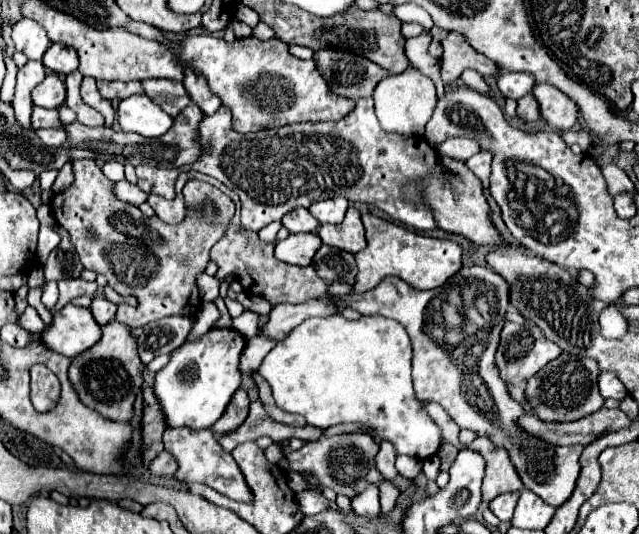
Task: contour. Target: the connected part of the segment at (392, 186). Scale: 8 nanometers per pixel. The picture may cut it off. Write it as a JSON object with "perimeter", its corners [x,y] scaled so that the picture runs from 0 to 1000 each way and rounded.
{"perimeter":[[[562,185],[559,200],[527,230],[459,230],[437,242],[418,242],[412,249],[371,249],[358,227],[358,204],[343,200],[330,219],[311,227],[305,257],[315,272],[315,294],[299,309],[271,316],[239,316],[233,309],[214,313],[214,350],[227,361],[246,361],[258,373],[274,373],[271,343],[283,320],[305,318],[343,335],[349,346],[374,361],[377,373],[377,421],[390,433],[405,433],[424,414],[440,414],[449,395],[462,388],[484,388],[496,376],[518,369],[540,369],[552,380],[584,380],[596,395],[609,399],[618,414],[640,421],[653,433],[674,433],[684,425],[678,391],[665,380],[665,354],[656,354],[653,343],[687,320],[687,294],[662,257],[631,260],[628,253],[609,253],[593,242],[590,219],[584,212],[584,185]]]}

